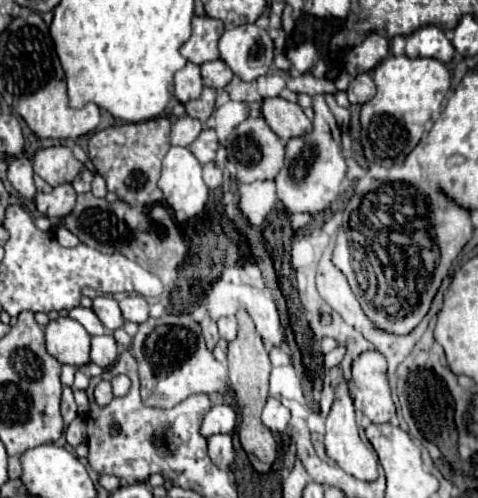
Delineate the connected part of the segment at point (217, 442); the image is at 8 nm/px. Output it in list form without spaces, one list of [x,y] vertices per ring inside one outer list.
[[[215,434],[207,440],[209,446],[209,458],[213,460],[213,464],[221,470],[227,470],[233,462],[233,444],[231,444],[231,436],[229,434]]]

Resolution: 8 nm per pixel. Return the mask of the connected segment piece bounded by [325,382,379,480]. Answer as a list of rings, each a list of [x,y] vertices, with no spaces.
[[[343,382],[337,386],[337,396],[333,402],[333,408],[327,416],[327,434],[325,434],[325,448],[327,456],[335,460],[337,466],[341,466],[347,474],[355,476],[357,480],[377,480],[379,476],[379,462],[375,450],[367,450],[359,438],[357,422],[355,422],[355,410],[353,410],[353,398],[349,394],[349,386]]]

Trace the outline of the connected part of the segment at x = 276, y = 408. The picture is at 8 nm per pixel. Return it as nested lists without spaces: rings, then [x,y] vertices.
[[[269,398],[263,410],[263,424],[273,432],[279,434],[287,428],[289,424],[289,410],[275,398]]]

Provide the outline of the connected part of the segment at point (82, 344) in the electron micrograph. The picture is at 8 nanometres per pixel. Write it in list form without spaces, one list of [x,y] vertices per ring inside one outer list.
[[[57,318],[45,326],[47,352],[61,364],[75,368],[89,364],[89,340],[87,330],[73,318]]]

